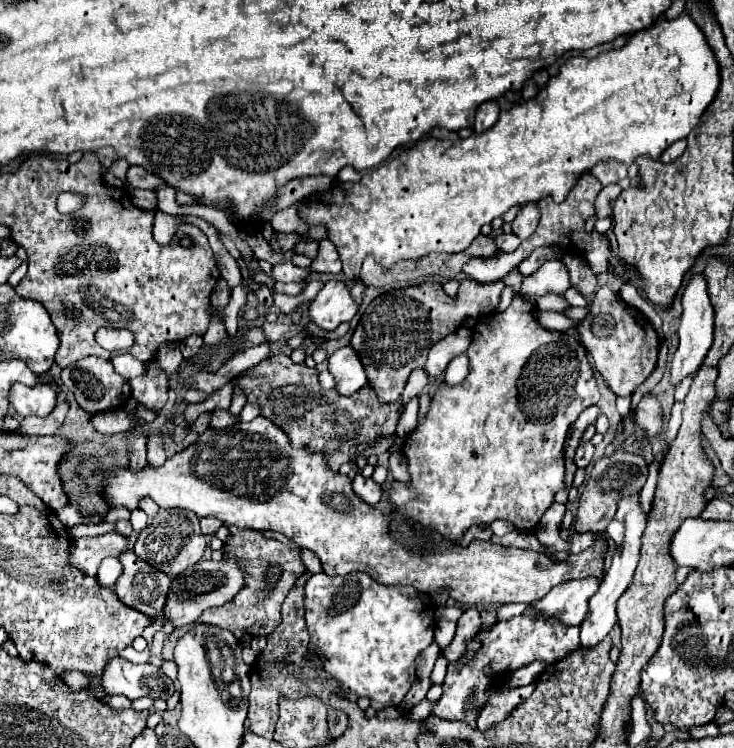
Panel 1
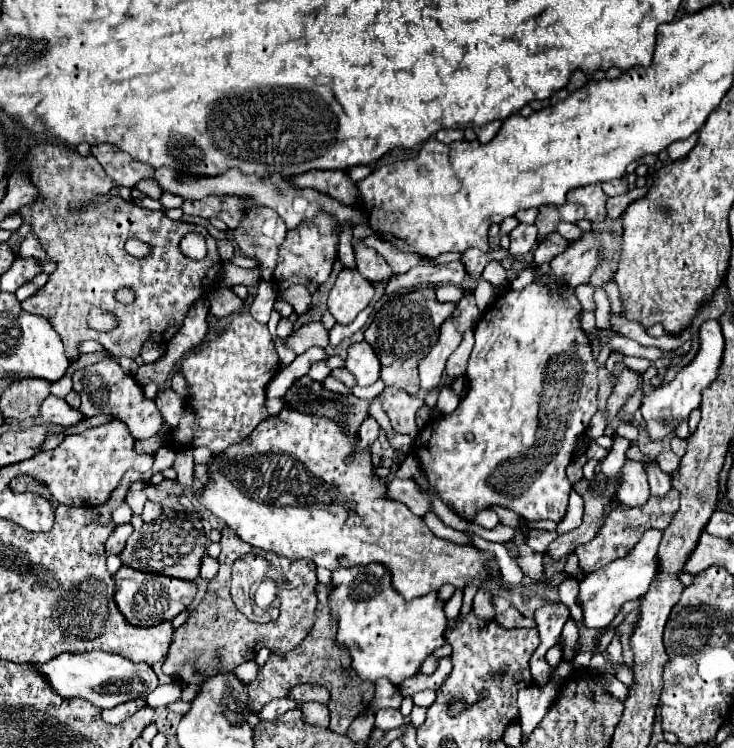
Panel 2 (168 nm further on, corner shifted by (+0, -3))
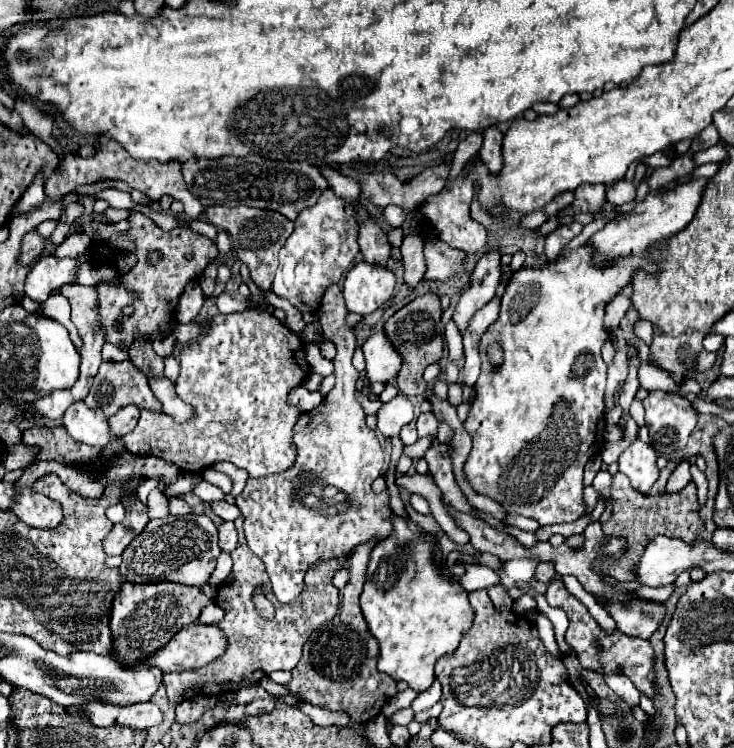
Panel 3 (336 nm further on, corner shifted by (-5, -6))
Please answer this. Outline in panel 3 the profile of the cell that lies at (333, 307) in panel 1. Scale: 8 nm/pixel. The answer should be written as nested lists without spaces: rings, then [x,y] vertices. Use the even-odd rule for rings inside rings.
[[[359,262],[347,272],[343,282],[345,306],[349,312],[361,316],[371,314],[395,294],[395,284],[397,278],[393,272],[375,264]]]

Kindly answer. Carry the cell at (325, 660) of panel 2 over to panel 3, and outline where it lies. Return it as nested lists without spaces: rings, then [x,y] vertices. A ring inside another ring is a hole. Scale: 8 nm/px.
[[[361,546],[359,552],[351,554],[349,582],[339,590],[341,602],[335,618],[311,634],[299,664],[291,672],[291,682],[285,684],[293,696],[307,698],[307,702],[313,706],[333,712],[347,712],[351,722],[367,722],[375,718],[381,714],[387,698],[397,694],[395,680],[377,672],[377,646],[371,634],[367,634],[367,624],[363,622],[359,610],[359,594],[363,590],[363,574],[371,550],[371,546]]]

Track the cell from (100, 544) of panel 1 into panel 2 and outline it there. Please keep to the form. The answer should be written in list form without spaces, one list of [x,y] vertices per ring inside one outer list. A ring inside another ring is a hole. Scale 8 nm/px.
[[[126,523],[126,525],[118,525],[118,527],[112,531],[112,535],[108,537],[106,553],[114,553],[114,555],[118,555],[118,553],[124,549],[124,543],[126,543],[126,539],[130,537],[132,531],[134,531],[134,527],[132,527],[130,523]]]

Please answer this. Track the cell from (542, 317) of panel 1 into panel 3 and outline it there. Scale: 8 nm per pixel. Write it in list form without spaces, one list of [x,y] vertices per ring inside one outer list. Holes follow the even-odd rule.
[[[701,350],[701,352],[697,354],[695,372],[705,372],[705,370],[709,370],[709,368],[713,366],[713,362],[715,362],[715,352],[705,352],[705,350]]]

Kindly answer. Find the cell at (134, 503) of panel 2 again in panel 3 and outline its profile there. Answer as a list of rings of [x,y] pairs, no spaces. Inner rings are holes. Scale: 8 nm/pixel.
[[[181,473],[174,484],[168,485],[166,488],[165,496],[168,499],[176,497],[178,495],[184,495],[191,493],[193,486],[198,484],[202,480],[202,477],[193,473]]]

